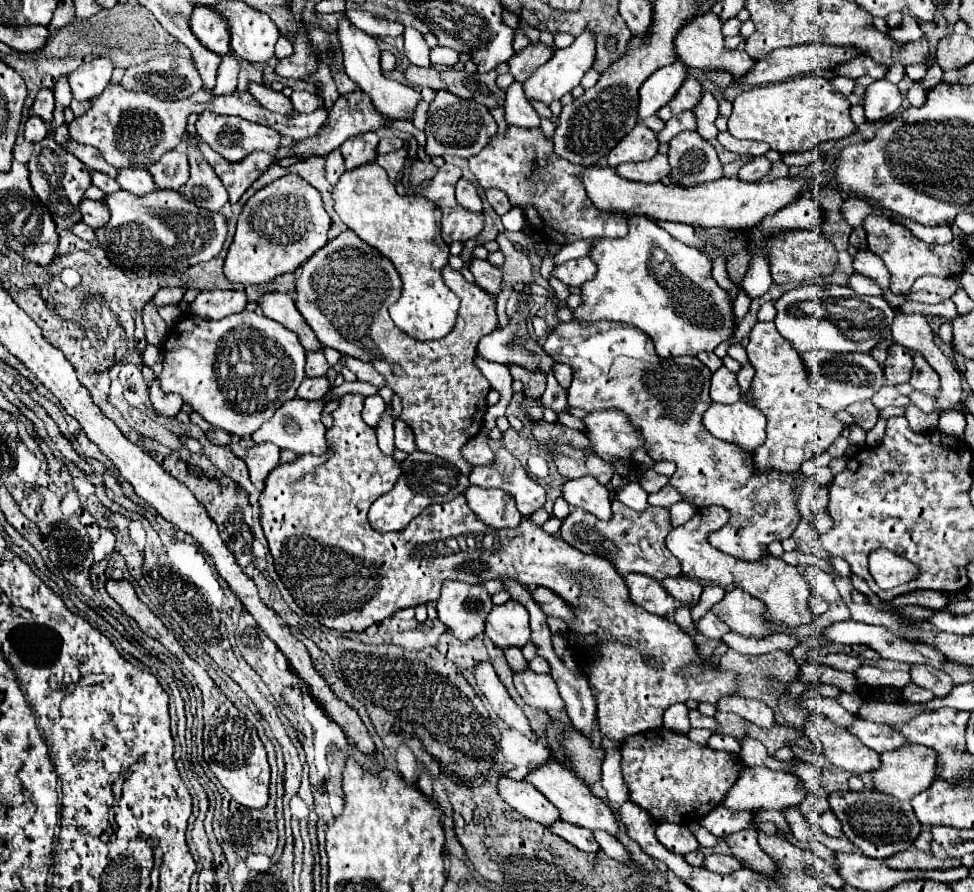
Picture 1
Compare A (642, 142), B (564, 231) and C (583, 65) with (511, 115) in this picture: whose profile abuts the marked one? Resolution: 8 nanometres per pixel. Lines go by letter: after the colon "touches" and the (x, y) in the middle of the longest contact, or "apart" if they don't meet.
A: apart
B: touches (523, 127)
C: touches (524, 92)

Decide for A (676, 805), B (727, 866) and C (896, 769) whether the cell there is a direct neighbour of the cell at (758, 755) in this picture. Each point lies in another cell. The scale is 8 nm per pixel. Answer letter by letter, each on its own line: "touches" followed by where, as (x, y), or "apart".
A: touches (742, 760)
B: apart
C: apart

